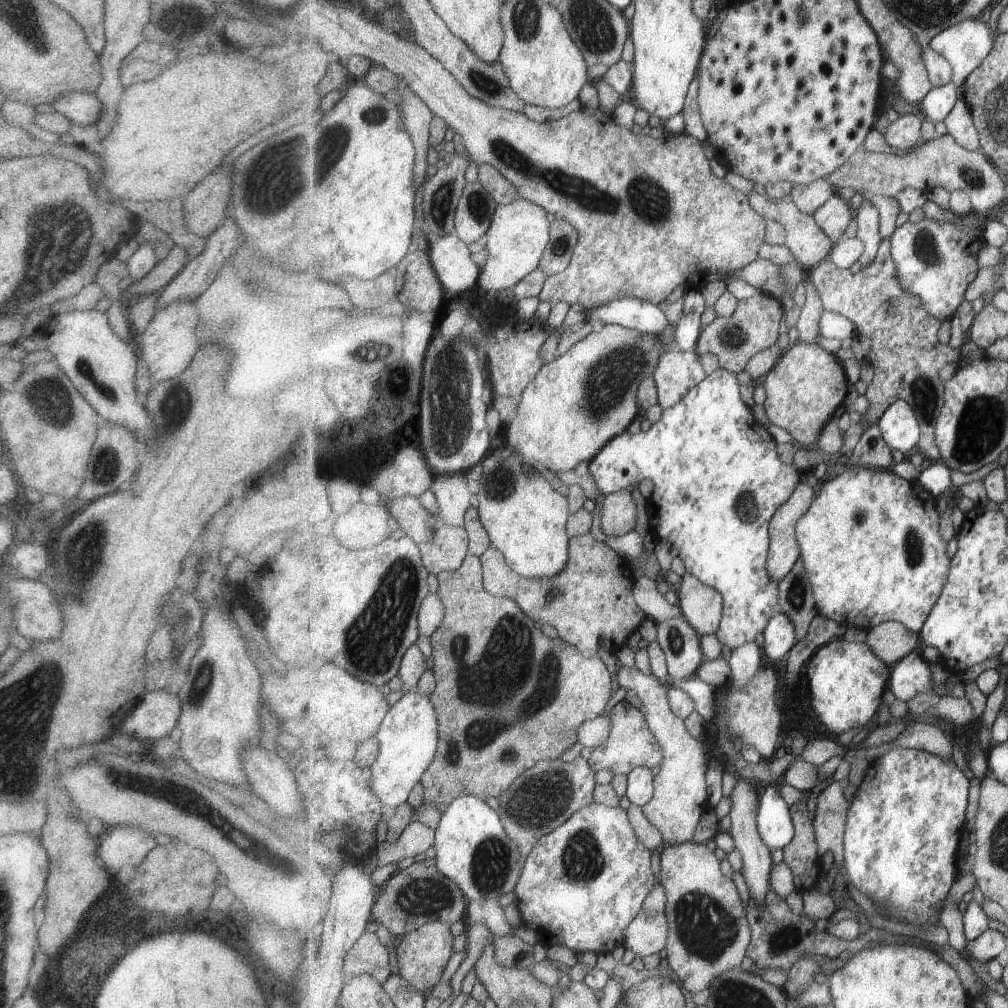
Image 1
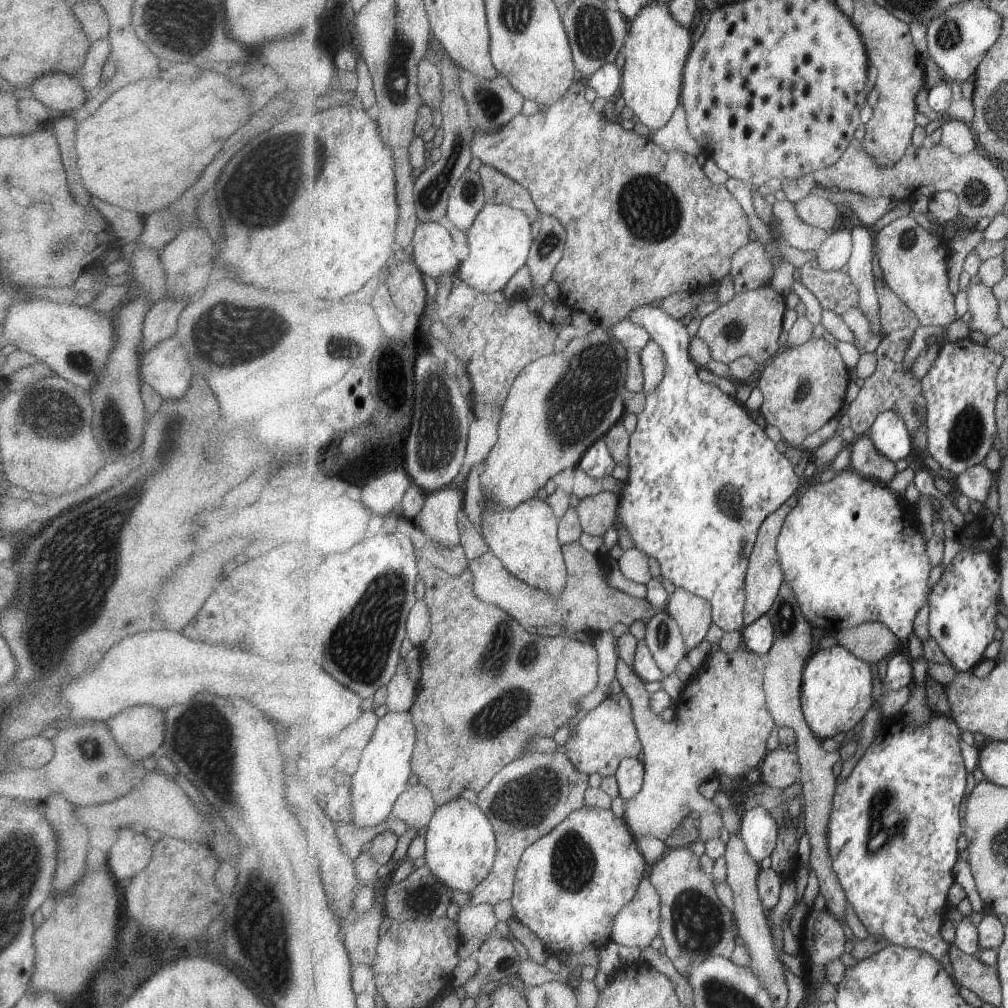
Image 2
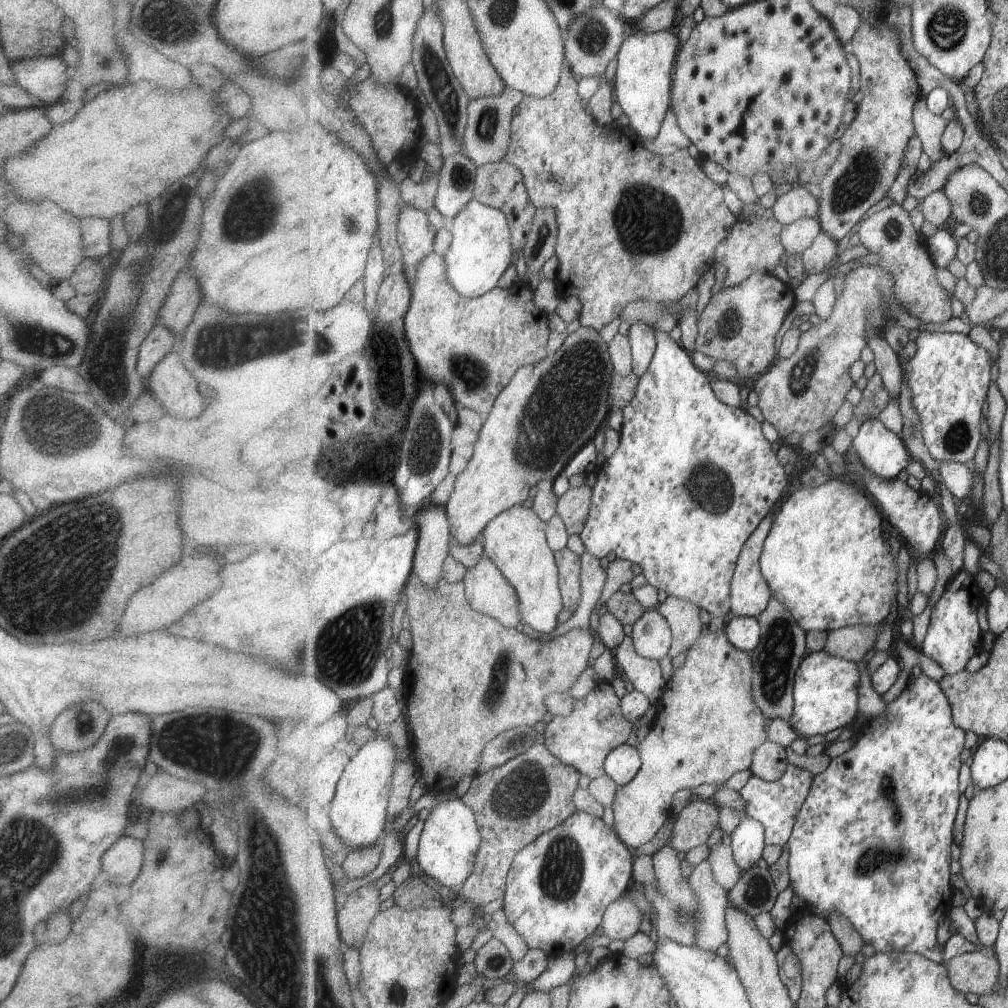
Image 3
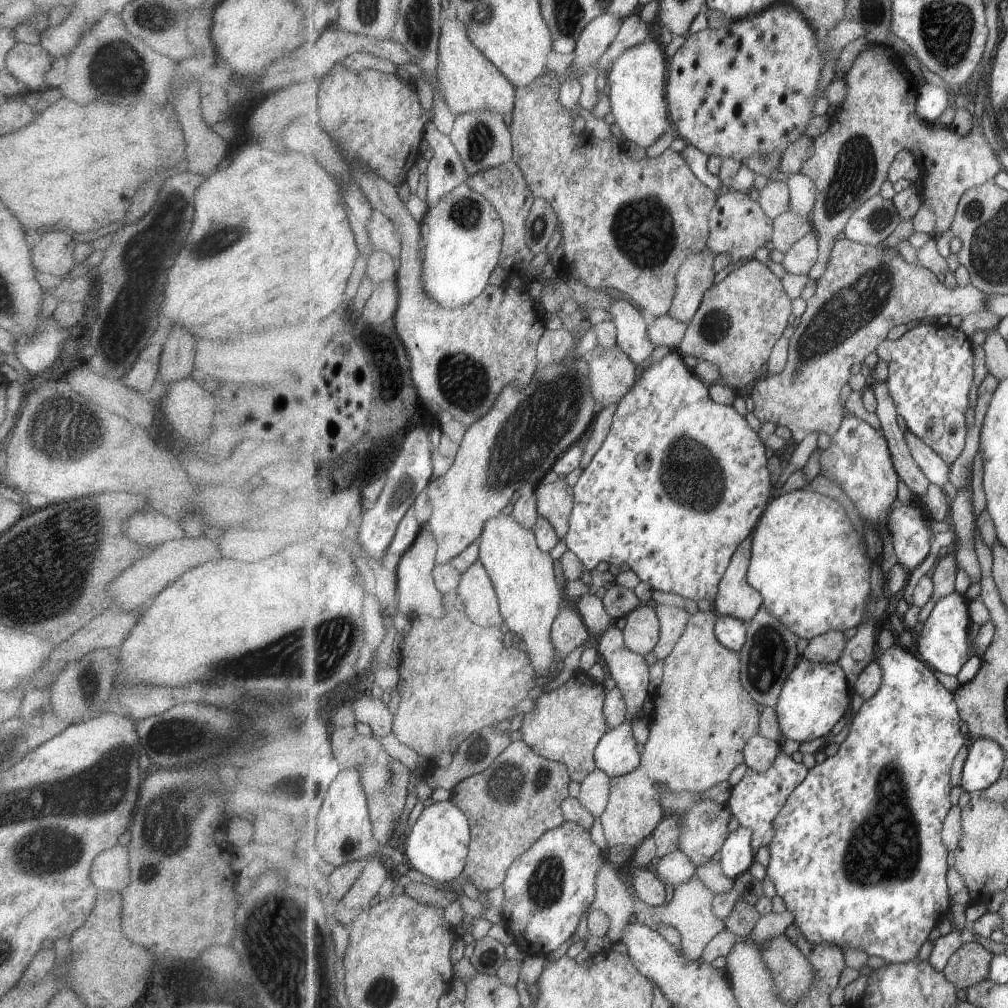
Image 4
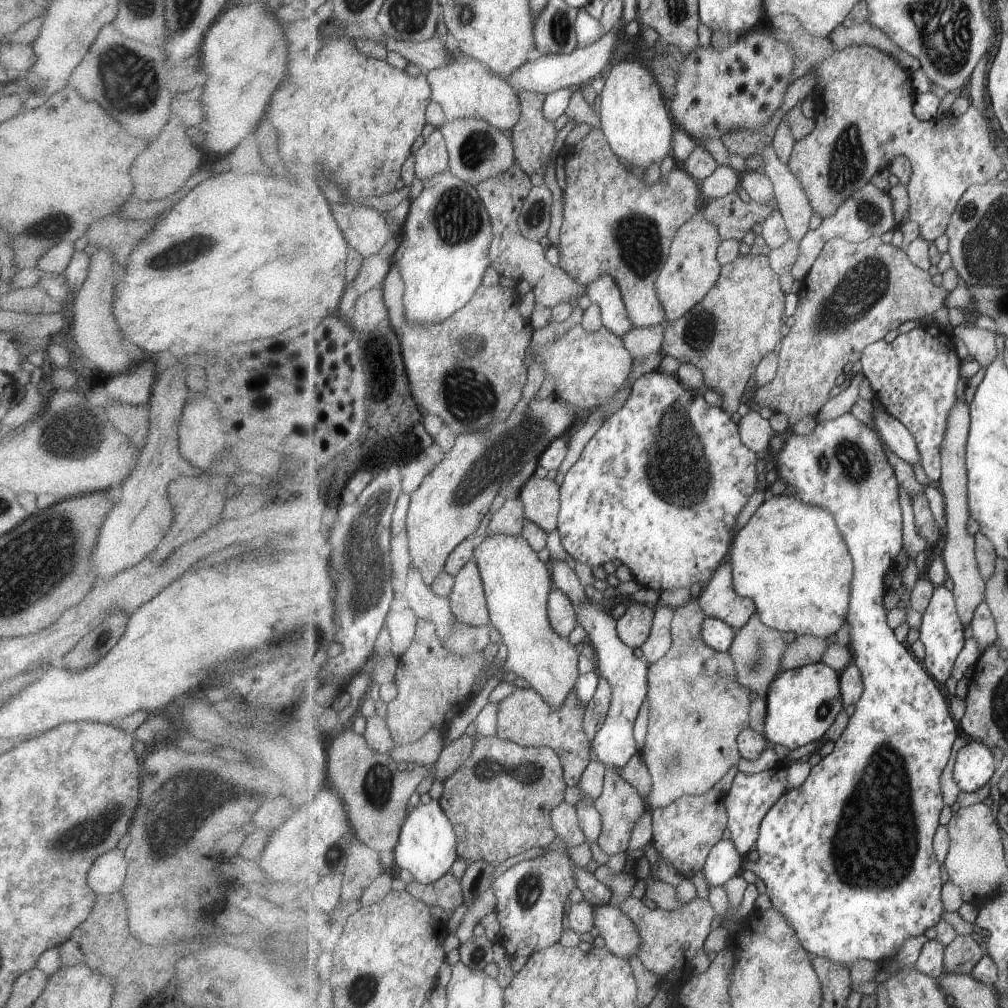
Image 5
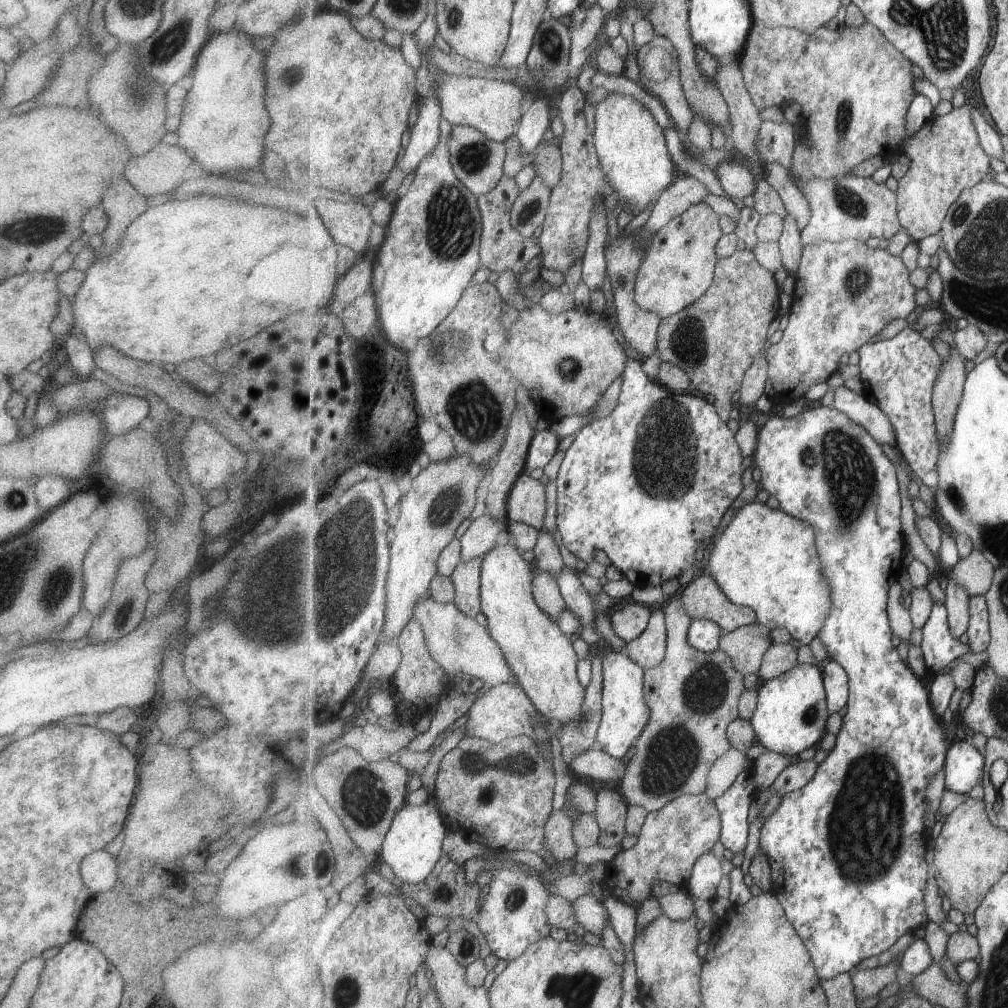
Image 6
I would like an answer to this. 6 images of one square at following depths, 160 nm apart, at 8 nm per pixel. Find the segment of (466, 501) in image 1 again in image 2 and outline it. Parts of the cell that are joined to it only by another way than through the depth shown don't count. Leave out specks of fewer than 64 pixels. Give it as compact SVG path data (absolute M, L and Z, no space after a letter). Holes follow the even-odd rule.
M446 486L426 495L424 507L420 511L420 524L414 523L422 530L418 541L427 536L441 541L444 545L457 546L461 542L461 529L458 525L459 513L465 504L464 486Z

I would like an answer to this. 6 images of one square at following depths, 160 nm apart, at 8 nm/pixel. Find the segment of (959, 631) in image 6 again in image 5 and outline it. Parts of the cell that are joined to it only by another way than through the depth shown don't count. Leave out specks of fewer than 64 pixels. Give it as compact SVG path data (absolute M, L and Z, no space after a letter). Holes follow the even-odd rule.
M964 399L958 400L948 418L946 437L942 446L942 477L939 480L941 482L940 488L945 495L948 520L943 561L945 562L947 577L953 580L954 587L952 591L954 592L958 604L958 613L963 624L971 624L976 608L986 599L987 582L979 570L976 555L976 535L969 534L969 530L967 530L970 517L967 451L971 425L970 407L967 406L967 402Z

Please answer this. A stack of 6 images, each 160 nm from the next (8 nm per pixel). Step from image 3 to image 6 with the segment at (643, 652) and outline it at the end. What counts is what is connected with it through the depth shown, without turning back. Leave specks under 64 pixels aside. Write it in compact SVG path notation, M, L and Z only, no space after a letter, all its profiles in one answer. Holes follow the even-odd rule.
M630 603L617 611L610 619L612 630L626 643L641 636L648 627L653 608L647 604Z

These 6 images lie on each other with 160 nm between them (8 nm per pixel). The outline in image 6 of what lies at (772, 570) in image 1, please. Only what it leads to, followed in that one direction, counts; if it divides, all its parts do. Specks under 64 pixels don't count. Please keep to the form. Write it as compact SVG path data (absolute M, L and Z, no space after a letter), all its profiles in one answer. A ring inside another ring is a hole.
M709 572L700 574L680 590L686 609L694 620L716 622L727 633L758 622L757 611L731 601Z

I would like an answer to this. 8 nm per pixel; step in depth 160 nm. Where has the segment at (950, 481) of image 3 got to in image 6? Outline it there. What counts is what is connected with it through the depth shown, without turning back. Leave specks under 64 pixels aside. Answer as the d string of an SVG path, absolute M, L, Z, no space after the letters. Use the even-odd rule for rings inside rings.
M841 385L835 390L831 408L848 414L861 423L882 445L897 447L897 435L891 419L881 407L865 395L859 396L853 390Z

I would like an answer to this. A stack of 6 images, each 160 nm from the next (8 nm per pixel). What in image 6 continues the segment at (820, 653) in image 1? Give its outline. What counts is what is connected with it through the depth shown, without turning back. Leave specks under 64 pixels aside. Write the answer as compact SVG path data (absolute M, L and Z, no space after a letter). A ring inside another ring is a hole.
M801 663L795 668L776 676L774 679L765 681L757 687L759 691L758 705L751 722L757 733L757 742L769 751L779 754L797 757L807 748L817 748L818 743L827 733L827 720L829 720L828 694L825 690L824 670L819 664L810 665Z

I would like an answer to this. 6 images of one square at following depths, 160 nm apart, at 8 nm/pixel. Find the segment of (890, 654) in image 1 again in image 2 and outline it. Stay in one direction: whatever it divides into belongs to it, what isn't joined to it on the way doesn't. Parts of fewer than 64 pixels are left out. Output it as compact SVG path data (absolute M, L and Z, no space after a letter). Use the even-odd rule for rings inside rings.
M867 621L858 627L841 629L833 636L839 645L853 651L868 663L879 662L897 648L899 637L886 624Z

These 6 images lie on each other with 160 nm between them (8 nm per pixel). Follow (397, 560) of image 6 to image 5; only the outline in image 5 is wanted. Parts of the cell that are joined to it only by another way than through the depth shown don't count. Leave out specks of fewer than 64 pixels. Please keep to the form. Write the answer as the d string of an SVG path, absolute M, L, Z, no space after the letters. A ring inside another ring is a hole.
M554 390L551 394L541 394L541 398L533 399L529 403L523 399L505 422L493 422L489 430L483 429L459 436L453 450L446 453L435 470L424 478L419 490L412 494L406 529L409 548L412 565L421 569L423 581L428 585L432 585L437 576L444 571L449 556L457 546L479 528L483 516L487 516L487 512L492 510L493 500L497 498L497 494L503 492L508 482L511 482L517 474L521 482L527 482L540 465L540 458L547 447L560 436L570 435L588 414L561 398L562 396Z

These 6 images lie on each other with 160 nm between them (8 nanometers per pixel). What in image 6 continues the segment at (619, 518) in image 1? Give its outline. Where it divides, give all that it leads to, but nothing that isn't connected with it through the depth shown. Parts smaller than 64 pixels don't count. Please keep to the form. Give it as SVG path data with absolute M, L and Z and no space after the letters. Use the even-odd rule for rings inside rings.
M523 472L511 489L507 518L511 523L527 523L541 532L548 509L546 485Z

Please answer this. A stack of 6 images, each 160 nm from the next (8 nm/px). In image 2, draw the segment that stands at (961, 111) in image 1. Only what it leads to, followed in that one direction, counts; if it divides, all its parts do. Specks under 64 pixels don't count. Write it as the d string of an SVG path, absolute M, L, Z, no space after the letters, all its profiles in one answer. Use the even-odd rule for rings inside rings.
M945 119L940 128L941 136L938 143L948 146L955 154L964 155L977 148L976 132L963 120Z

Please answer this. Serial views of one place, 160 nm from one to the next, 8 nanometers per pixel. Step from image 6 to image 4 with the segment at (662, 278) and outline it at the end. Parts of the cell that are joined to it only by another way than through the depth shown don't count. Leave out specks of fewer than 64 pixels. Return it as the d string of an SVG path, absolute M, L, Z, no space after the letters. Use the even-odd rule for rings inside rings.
M707 247L696 255L689 255L689 258L680 266L677 271L677 290L673 301L672 309L668 312L673 318L680 321L690 321L700 309L704 301L705 293L716 283L715 261L716 254Z

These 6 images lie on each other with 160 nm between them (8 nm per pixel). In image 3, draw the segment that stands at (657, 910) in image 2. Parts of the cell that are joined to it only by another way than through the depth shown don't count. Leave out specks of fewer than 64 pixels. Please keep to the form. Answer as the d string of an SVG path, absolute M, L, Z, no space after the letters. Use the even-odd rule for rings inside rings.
M624 896L605 910L601 928L603 928L603 934L611 940L624 943L640 932L641 924L643 924L641 908L633 902L631 896Z

